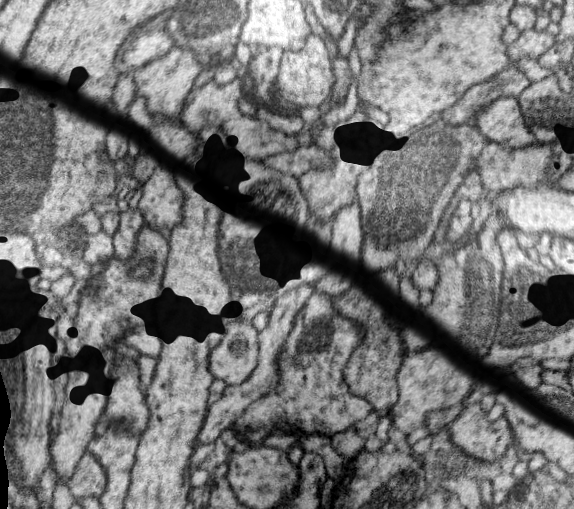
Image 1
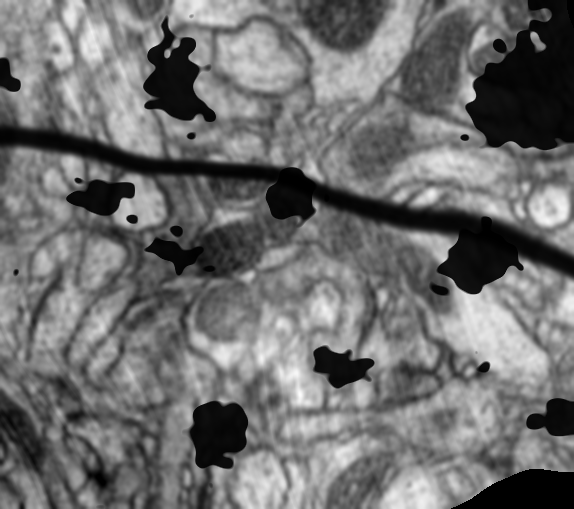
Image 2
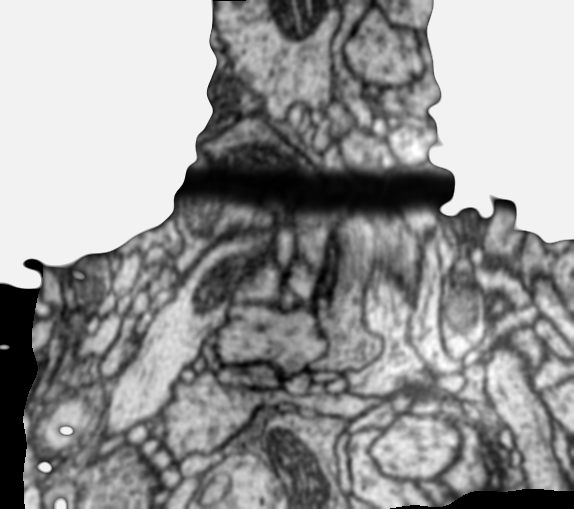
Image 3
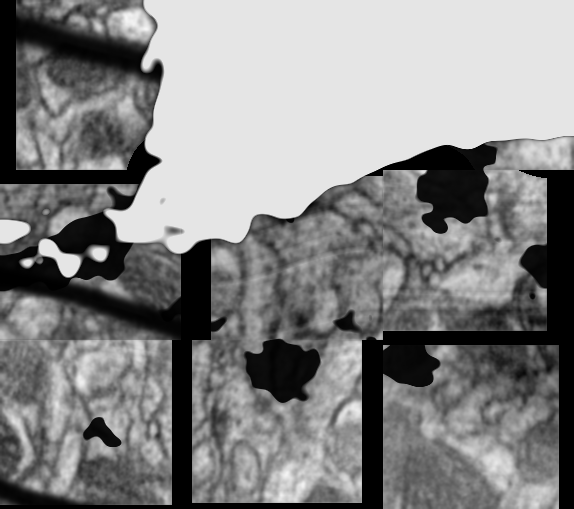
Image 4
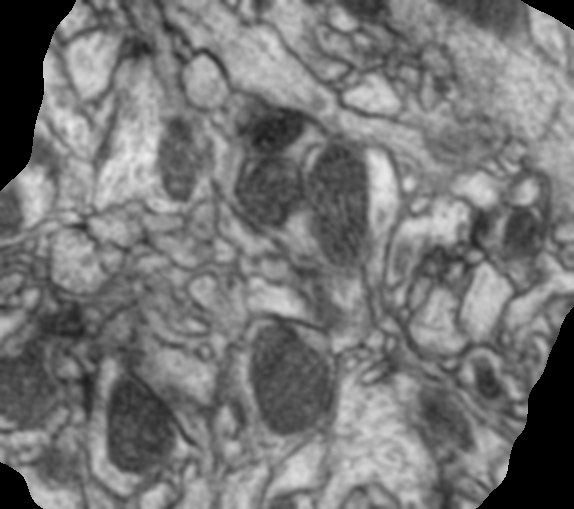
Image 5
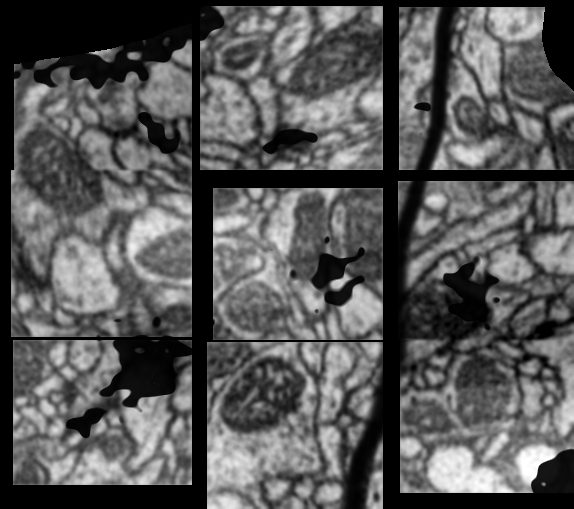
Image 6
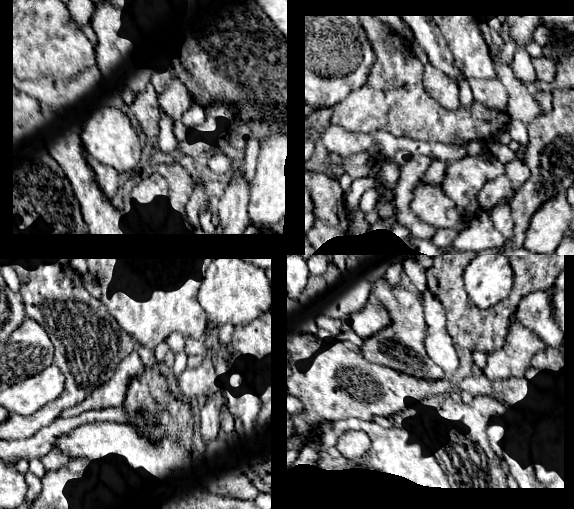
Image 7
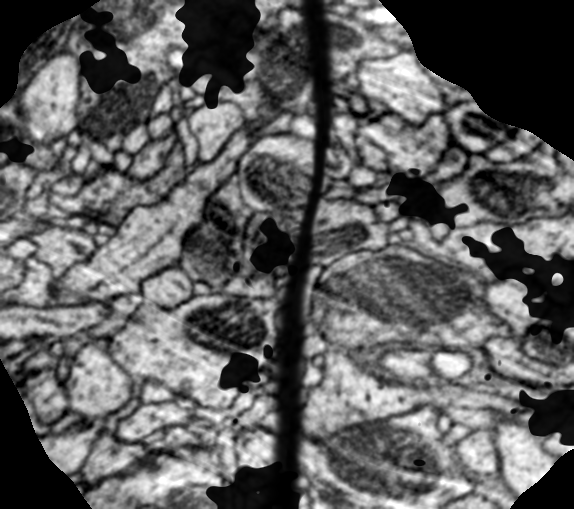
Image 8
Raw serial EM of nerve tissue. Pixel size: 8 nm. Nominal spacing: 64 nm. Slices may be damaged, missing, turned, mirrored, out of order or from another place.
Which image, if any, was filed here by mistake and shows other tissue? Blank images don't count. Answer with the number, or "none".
none

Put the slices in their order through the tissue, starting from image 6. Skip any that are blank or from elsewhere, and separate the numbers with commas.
6, 8, 5, 1, 4, 3, 2, 7

